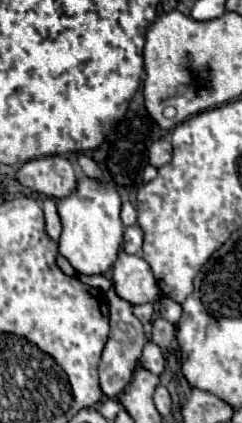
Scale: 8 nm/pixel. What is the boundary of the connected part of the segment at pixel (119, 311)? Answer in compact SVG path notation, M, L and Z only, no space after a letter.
M111 285L111 289L105 295L107 295L107 303L109 303L109 315L111 315L111 333L109 333L107 345L103 349L101 363L99 363L99 379L101 379L101 391L107 397L115 399L129 385L129 381L131 381L131 377L133 377L133 373L137 369L141 351L143 351L145 343L147 343L147 337L143 333L141 321L133 313L133 305L129 301L123 301L115 293L115 287L113 285Z

